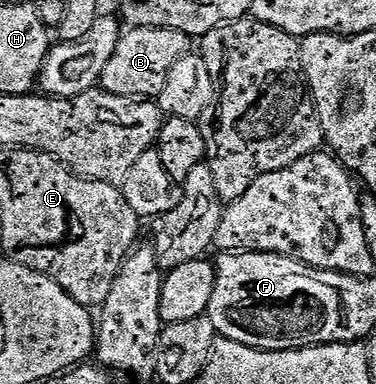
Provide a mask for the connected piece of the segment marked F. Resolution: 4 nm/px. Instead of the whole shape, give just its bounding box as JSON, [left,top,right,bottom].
[208,251,337,351]

